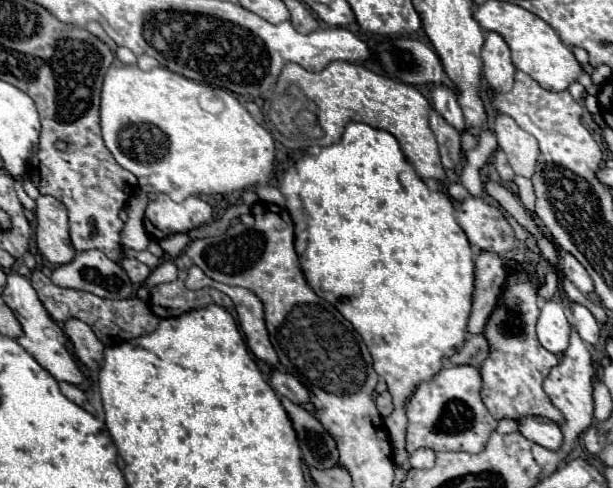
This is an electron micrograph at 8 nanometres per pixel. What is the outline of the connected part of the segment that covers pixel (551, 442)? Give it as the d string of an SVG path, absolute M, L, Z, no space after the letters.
M527 416L527 418L519 420L519 432L527 440L531 440L531 442L547 448L547 450L559 450L561 444L563 444L561 428L547 418Z

